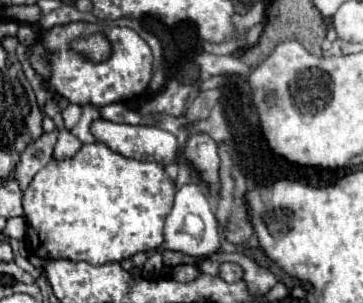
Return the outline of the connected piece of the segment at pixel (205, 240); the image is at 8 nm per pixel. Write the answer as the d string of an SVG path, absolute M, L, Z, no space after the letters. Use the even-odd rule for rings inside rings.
M189 183L189 185L183 185L181 189L177 189L175 205L165 221L165 233L167 233L167 239L163 241L163 249L175 249L175 251L181 251L191 257L207 257L207 255L219 253L219 247L221 247L219 223L211 211L205 191L197 183ZM177 219L179 219L179 223L185 221L185 225L192 225L191 230L189 227L185 227L185 229L177 227ZM169 233L173 233L175 237L171 237ZM171 239L175 239L175 241L171 241Z

